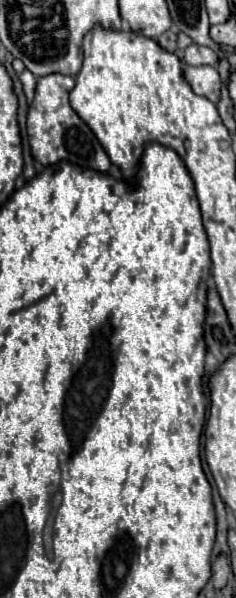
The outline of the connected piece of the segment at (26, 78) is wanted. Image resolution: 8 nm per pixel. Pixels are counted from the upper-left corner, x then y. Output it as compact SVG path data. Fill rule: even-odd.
M25 68L25 70L19 74L19 80L21 80L21 84L23 84L23 90L25 90L25 94L27 94L27 100L31 102L31 98L33 98L33 88L35 88L35 76Z

